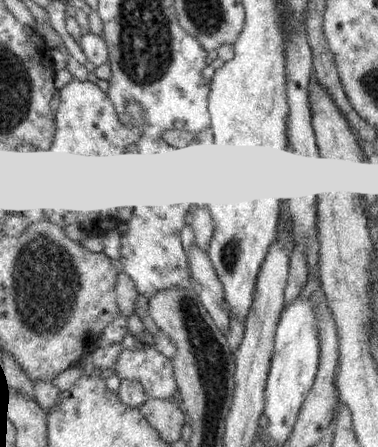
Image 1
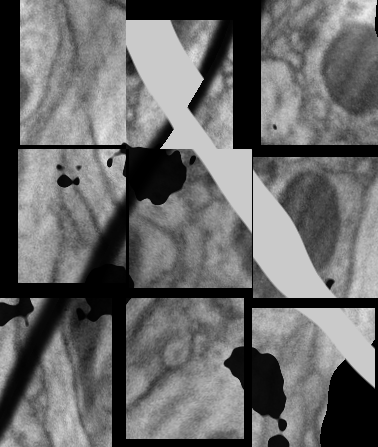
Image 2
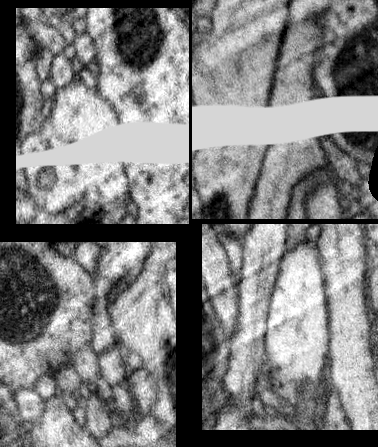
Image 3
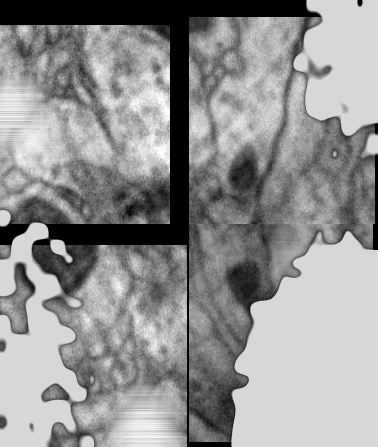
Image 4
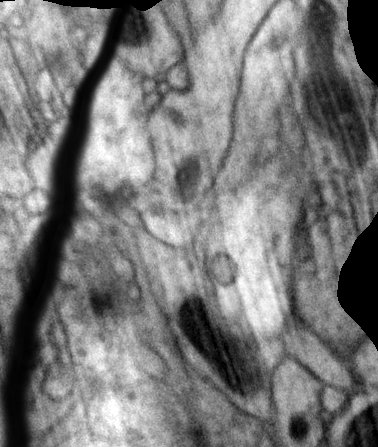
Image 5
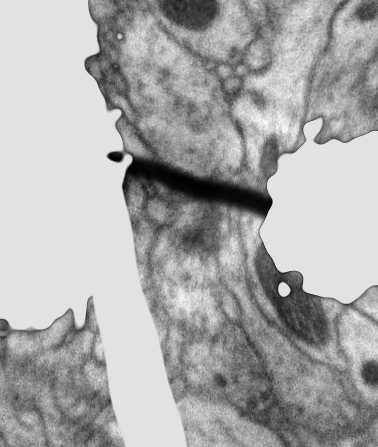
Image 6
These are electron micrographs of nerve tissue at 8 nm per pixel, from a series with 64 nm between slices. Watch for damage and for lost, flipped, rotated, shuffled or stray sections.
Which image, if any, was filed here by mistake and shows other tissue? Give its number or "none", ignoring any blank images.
none

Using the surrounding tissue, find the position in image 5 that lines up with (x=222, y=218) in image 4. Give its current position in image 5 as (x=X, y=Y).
(x=164, y=233)

